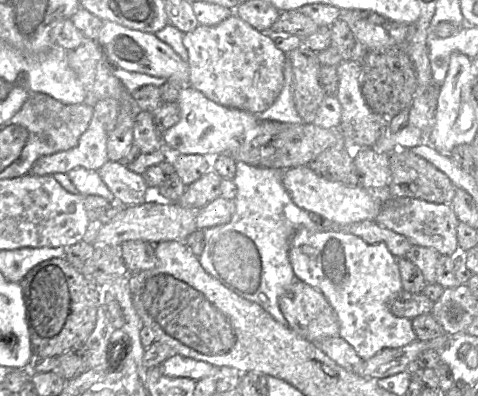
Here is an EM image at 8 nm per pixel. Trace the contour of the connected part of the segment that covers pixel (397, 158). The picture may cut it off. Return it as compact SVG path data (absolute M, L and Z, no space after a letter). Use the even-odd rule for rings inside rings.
M408 148L389 153L390 180L386 187L392 197L410 197L431 203L450 204L455 187L447 177Z

